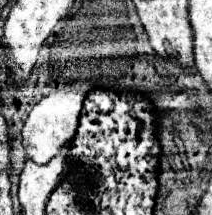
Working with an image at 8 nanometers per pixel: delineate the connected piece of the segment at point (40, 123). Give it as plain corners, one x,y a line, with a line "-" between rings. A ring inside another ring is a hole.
61,82
49,96
45,96
33,106
23,126
23,146
27,158
31,158
37,164
45,164
53,158
53,154
59,152
59,148
65,142
69,142
75,136
75,130
79,126
79,112
83,108
83,98
85,92
79,82

